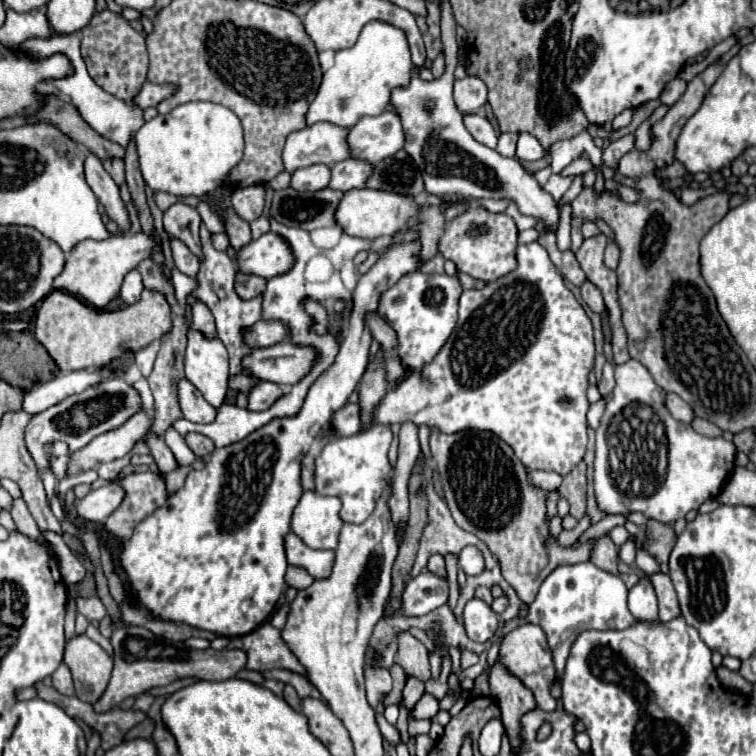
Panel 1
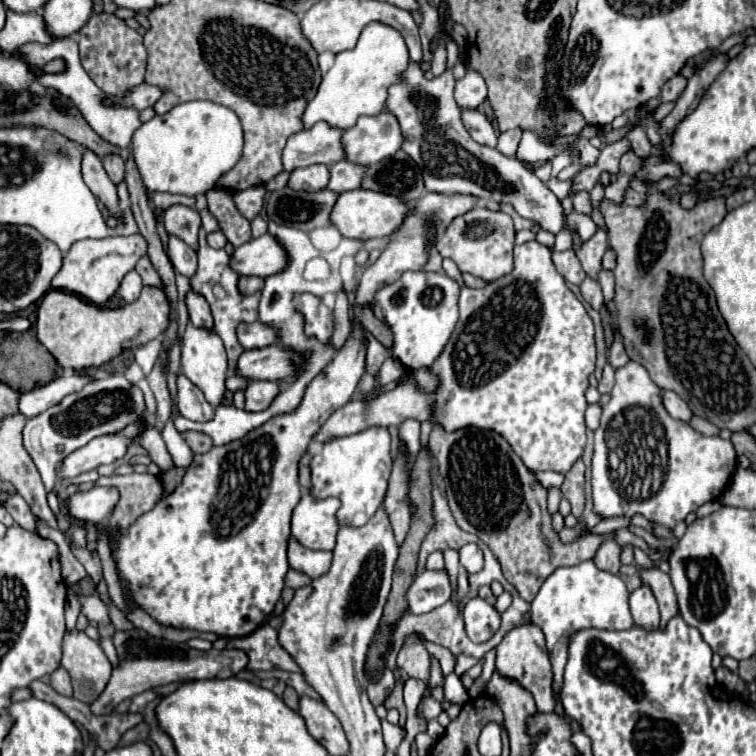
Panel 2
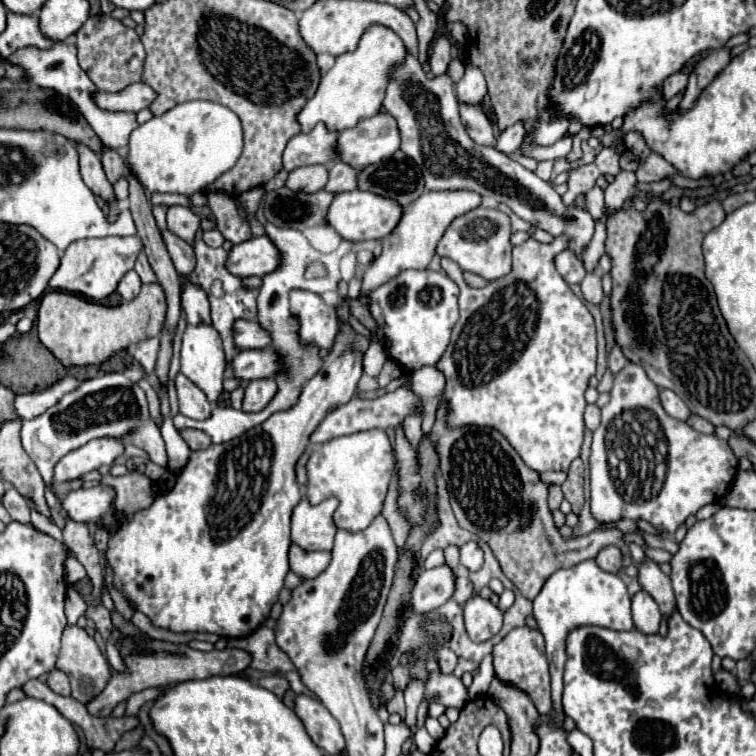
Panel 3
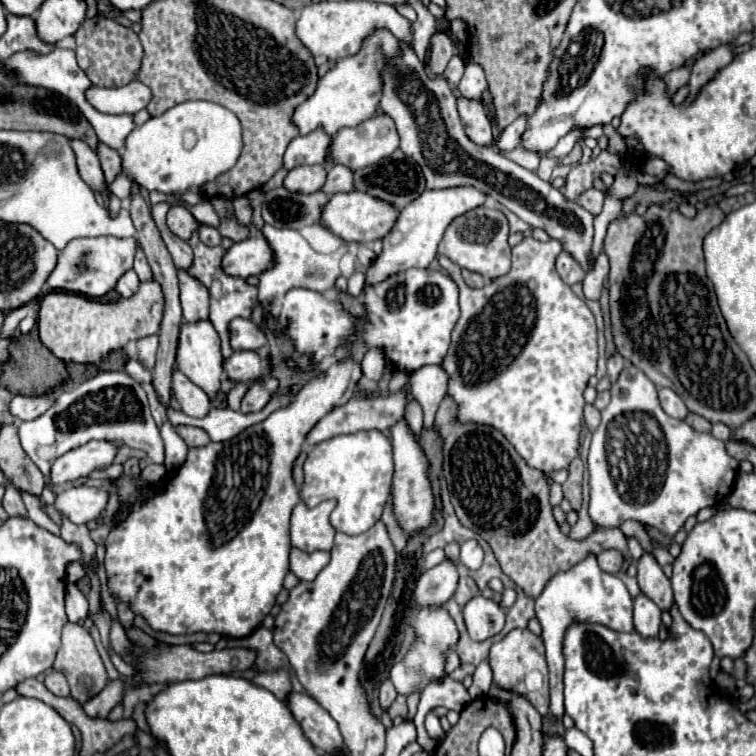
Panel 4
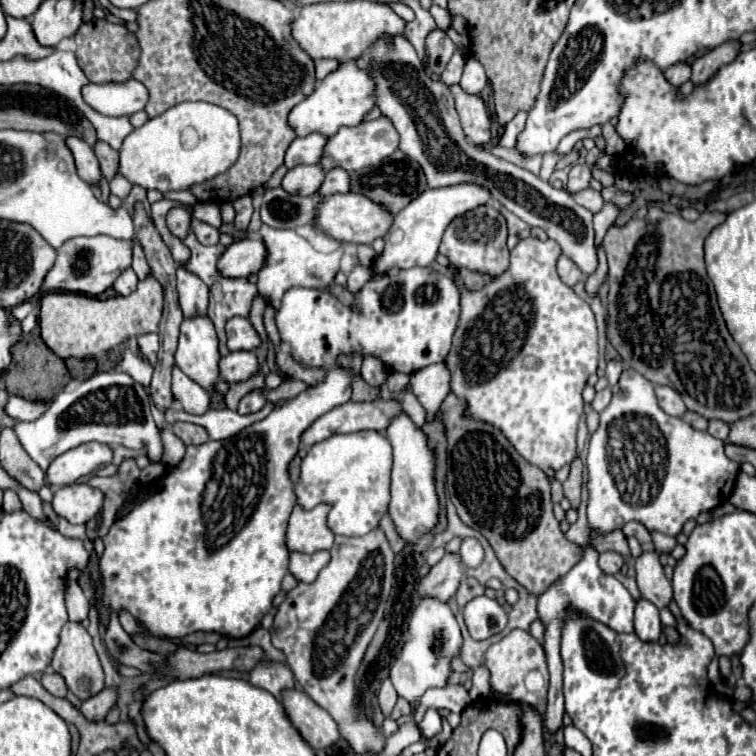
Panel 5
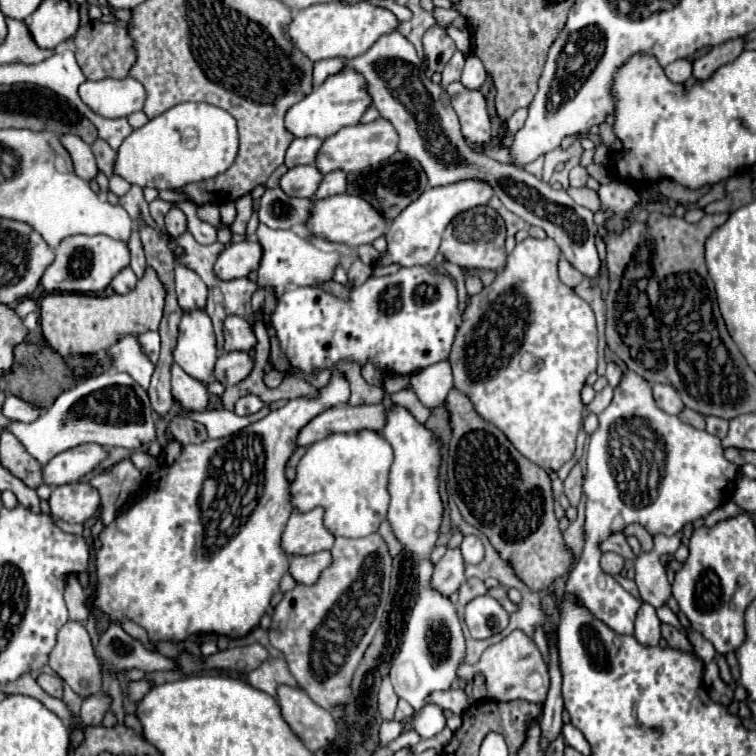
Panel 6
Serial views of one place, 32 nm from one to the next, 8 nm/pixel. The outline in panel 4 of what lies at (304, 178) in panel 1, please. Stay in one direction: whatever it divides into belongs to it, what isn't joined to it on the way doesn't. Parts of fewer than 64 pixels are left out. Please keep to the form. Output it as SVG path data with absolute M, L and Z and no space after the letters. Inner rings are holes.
M316 164L316 166L298 166L288 172L284 180L284 188L290 192L300 192L300 194L312 194L318 192L326 182L326 168Z

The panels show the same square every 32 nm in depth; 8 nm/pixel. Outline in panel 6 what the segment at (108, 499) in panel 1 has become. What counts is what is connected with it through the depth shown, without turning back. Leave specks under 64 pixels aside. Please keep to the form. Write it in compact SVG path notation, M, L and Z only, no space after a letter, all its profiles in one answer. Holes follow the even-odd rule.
M86 482L58 486L50 496L50 508L54 518L70 524L84 524L98 512L100 492Z

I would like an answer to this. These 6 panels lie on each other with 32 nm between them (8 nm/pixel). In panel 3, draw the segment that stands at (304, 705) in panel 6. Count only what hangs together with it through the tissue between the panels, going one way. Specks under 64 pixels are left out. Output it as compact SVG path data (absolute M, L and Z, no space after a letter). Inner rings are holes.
M306 694L296 696L294 712L304 722L308 736L328 754L342 754L346 750L346 740L340 730L338 720L322 706L320 700Z

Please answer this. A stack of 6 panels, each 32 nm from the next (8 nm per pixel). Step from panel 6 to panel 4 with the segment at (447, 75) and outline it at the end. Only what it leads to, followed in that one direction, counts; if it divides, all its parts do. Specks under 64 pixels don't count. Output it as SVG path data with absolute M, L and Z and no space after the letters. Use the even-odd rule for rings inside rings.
M454 54L454 58L450 60L450 64L448 64L448 68L446 68L446 72L444 72L442 76L444 76L452 86L456 86L456 84L460 82L462 74L464 74L464 60L462 60L458 54Z

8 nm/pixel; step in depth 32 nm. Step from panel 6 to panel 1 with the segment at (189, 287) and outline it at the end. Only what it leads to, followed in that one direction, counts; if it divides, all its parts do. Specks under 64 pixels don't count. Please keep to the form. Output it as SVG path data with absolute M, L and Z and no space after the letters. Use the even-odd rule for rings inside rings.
M192 298L192 328L202 332L206 338L216 338L216 326L214 326L212 312L208 310L206 304L200 304L194 298Z

